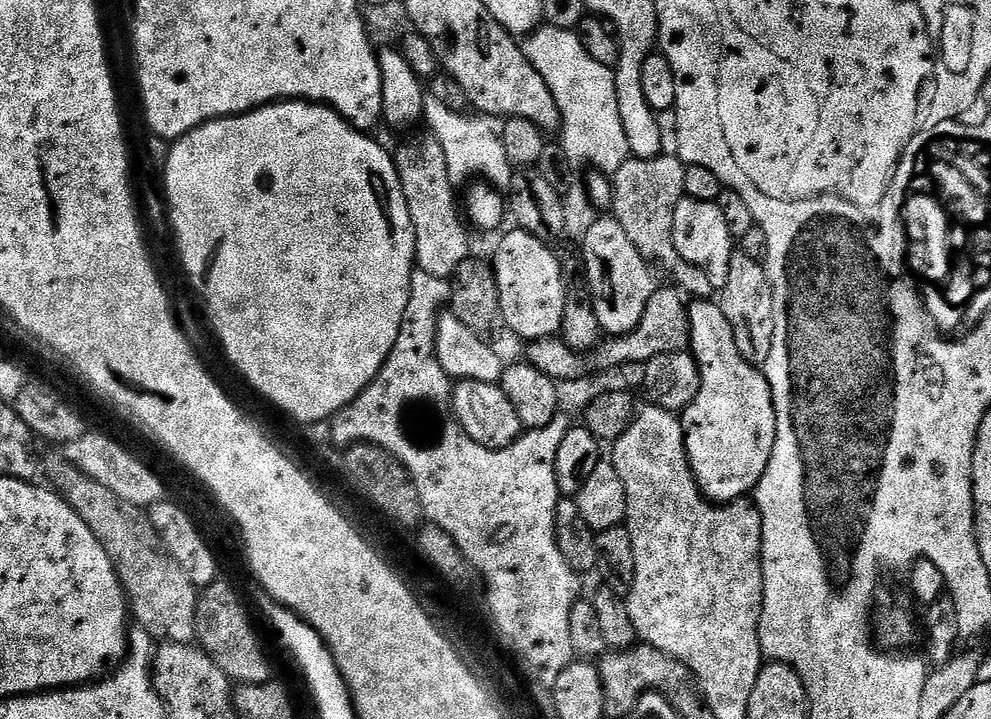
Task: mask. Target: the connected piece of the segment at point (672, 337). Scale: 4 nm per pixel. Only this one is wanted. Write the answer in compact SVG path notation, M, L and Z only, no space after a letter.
M657 287L650 302L646 302L646 314L633 332L624 336L601 339L595 349L596 364L600 368L616 368L619 364L643 366L650 358L667 352L683 352L692 343L692 319L688 316L689 301L676 288Z

